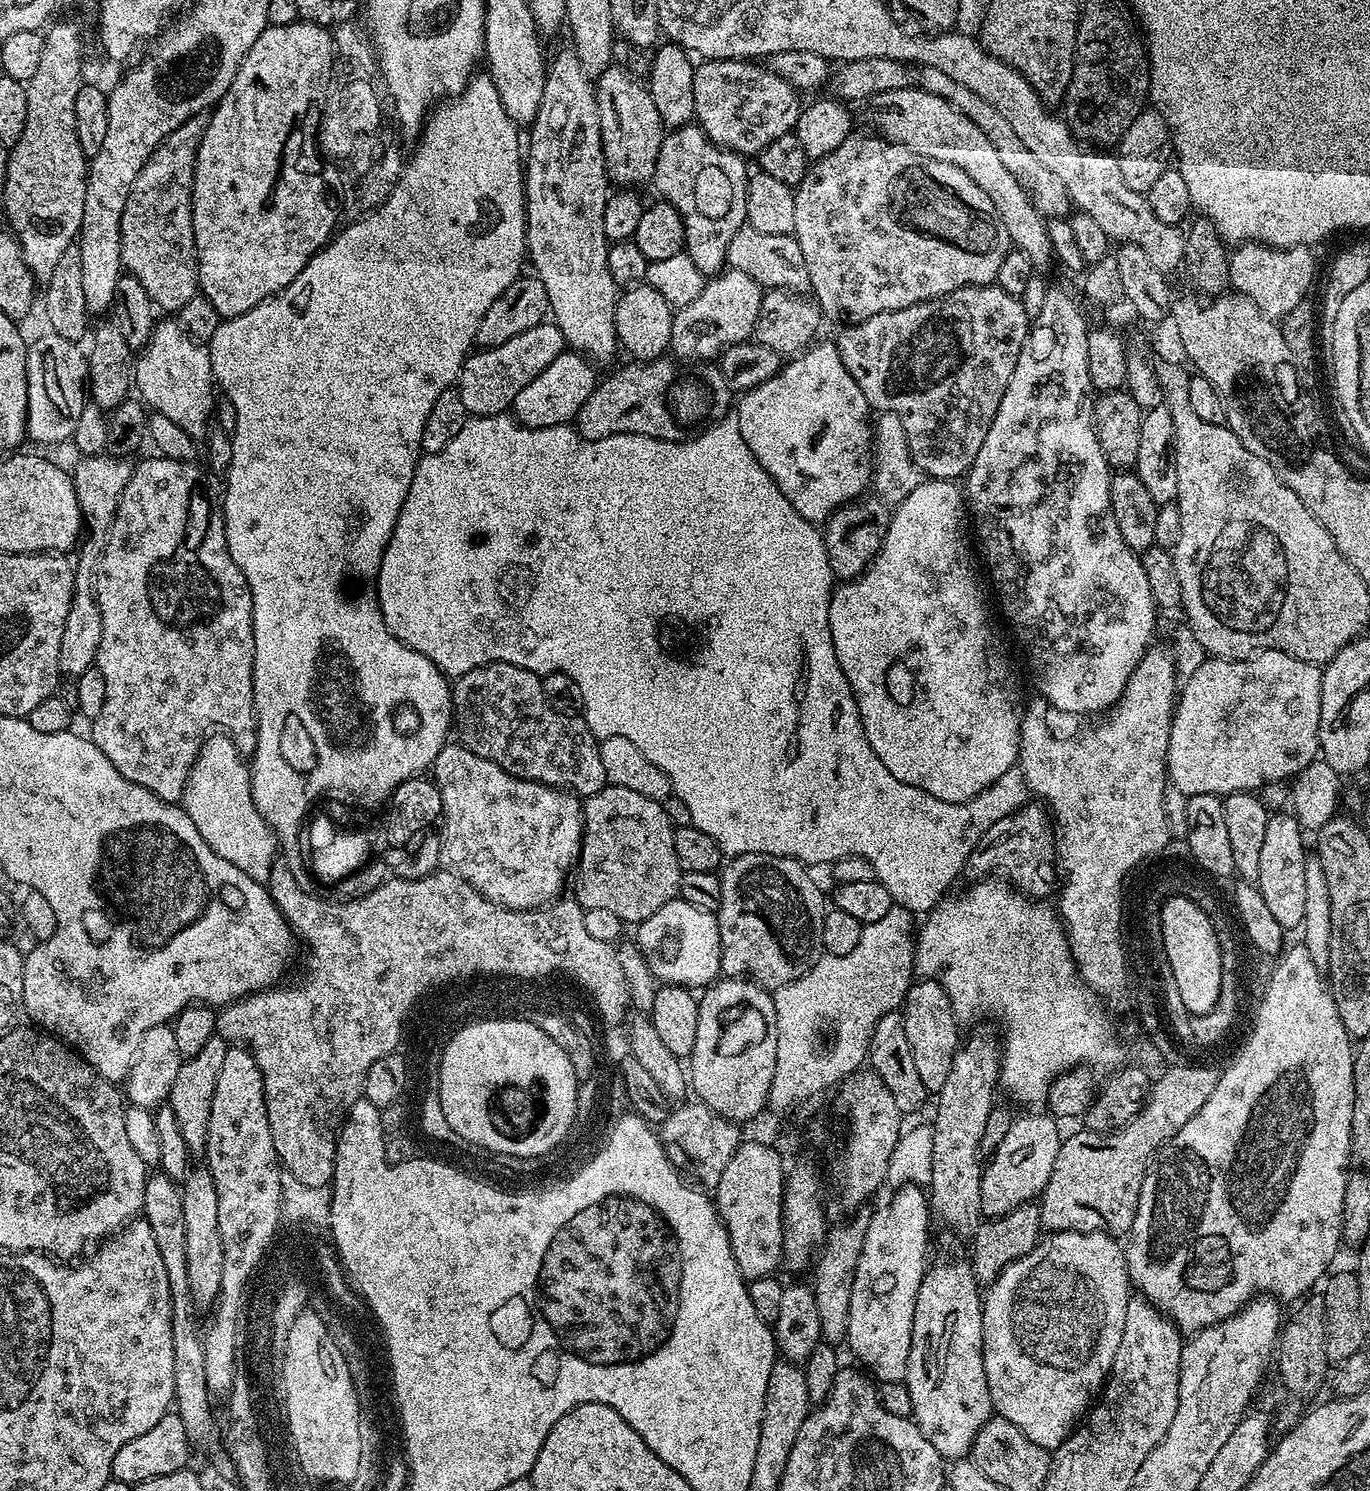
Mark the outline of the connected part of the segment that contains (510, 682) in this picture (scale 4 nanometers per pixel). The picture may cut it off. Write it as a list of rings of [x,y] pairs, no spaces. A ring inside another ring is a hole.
[[[492,661],[455,677],[452,684],[452,709],[459,743],[516,777],[561,787],[584,798],[593,796],[607,784],[599,739],[590,730],[583,715],[551,706],[544,692],[542,678],[524,667]]]

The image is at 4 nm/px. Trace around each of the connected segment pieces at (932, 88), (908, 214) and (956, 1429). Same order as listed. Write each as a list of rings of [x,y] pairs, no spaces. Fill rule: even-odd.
[[[922,66],[916,74],[916,84],[926,90],[927,93],[938,94],[944,101],[954,105],[960,113],[965,114],[966,118],[970,118],[972,122],[980,130],[986,134],[990,144],[997,151],[997,155],[1001,159],[1001,163],[1005,165],[1006,170],[1014,175],[1019,185],[1026,190],[1028,197],[1031,199],[1032,205],[1045,219],[1061,219],[1067,217],[1072,208],[1069,195],[1066,192],[1066,186],[1063,185],[1059,177],[1056,177],[1052,170],[1047,169],[1045,165],[1025,145],[1021,138],[1012,129],[1010,122],[1007,122],[998,110],[981,98],[969,87],[962,86],[960,82],[956,82],[952,78],[947,77],[942,70],[937,67]]]
[[[860,130],[853,131],[852,135],[846,138],[846,142],[838,146],[838,150],[815,161],[802,178],[800,185],[794,190],[796,193],[794,235],[798,246],[802,246],[802,258],[806,258],[806,270],[810,274],[810,292],[819,304],[821,313],[827,319],[829,316],[832,320],[861,324],[866,318],[874,318],[874,314],[906,310],[906,306],[914,306],[927,300],[936,300],[940,296],[948,296],[959,288],[993,283],[998,274],[998,266],[1002,266],[1002,258],[1006,258],[1006,254],[1013,247],[1013,242],[1010,234],[1006,234],[1006,226],[1002,226],[1002,218],[994,202],[986,198],[982,186],[978,186],[978,182],[974,182],[970,174],[958,170],[958,166],[950,162],[938,162],[934,158],[914,154],[914,150],[901,144],[893,144],[891,140],[885,140],[879,134],[871,135],[867,136]]]
[[[944,1260],[927,1269],[914,1302],[910,1358],[903,1383],[910,1390],[911,1419],[945,1461],[967,1457],[982,1426],[994,1415],[984,1365],[982,1285],[971,1263]]]

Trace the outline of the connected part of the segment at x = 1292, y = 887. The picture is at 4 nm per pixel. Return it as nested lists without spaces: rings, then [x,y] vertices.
[[[1273,811],[1269,815],[1262,858],[1254,880],[1266,901],[1266,907],[1285,930],[1299,929],[1306,914],[1306,862],[1309,853],[1304,852],[1304,837],[1305,833],[1291,811]]]

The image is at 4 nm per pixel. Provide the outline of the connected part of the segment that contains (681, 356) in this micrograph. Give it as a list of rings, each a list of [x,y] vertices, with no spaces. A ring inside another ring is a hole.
[[[728,268],[705,283],[694,302],[675,309],[668,343],[671,355],[681,362],[712,362],[730,346],[753,339],[765,289],[750,274]]]

